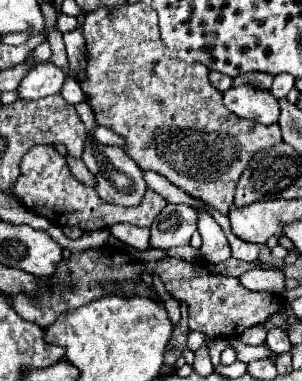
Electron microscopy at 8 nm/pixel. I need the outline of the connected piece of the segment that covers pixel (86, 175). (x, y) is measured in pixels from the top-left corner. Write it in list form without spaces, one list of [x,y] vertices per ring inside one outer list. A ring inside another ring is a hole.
[[[65,154],[65,160],[67,160],[67,164],[69,164],[69,170],[73,170],[73,176],[77,176],[83,184],[87,184],[87,186],[91,186],[93,188],[93,178],[91,178],[91,172],[85,168],[85,164],[81,162],[81,160],[75,160],[73,156],[69,156],[69,154]]]

